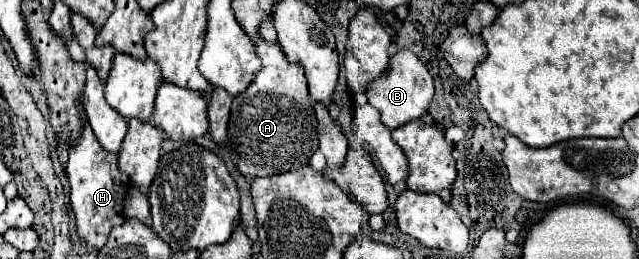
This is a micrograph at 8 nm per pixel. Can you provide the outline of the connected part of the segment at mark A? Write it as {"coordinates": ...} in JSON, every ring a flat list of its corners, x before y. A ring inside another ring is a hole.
{"coordinates":[[257,38,255,48,263,66,249,88,235,96,227,134,227,144,237,170,251,180,299,170,299,166,309,164,309,158,319,148,317,118,313,104,309,102,301,66,297,66,297,62,289,62,279,44,267,44,263,38]]}

